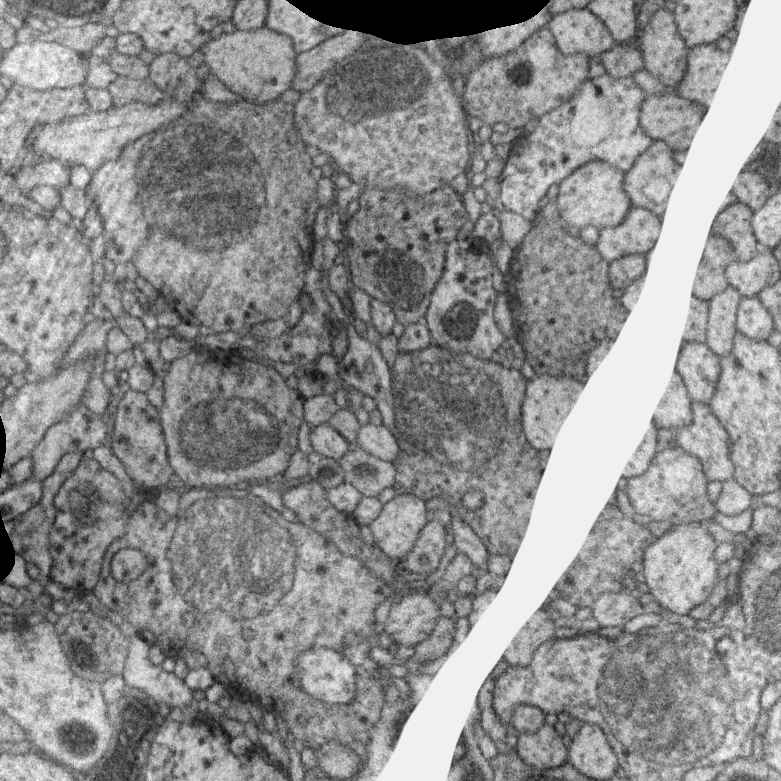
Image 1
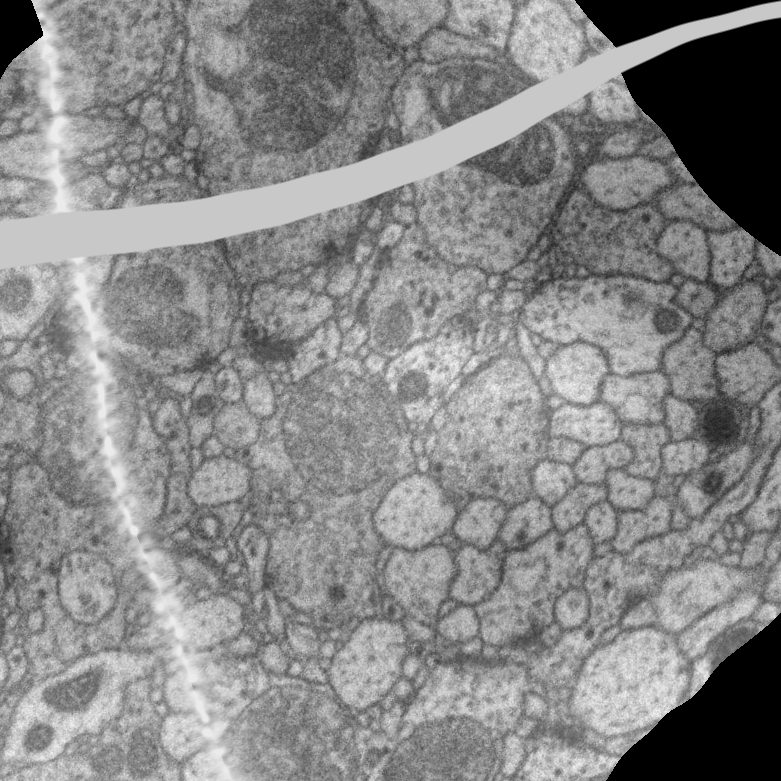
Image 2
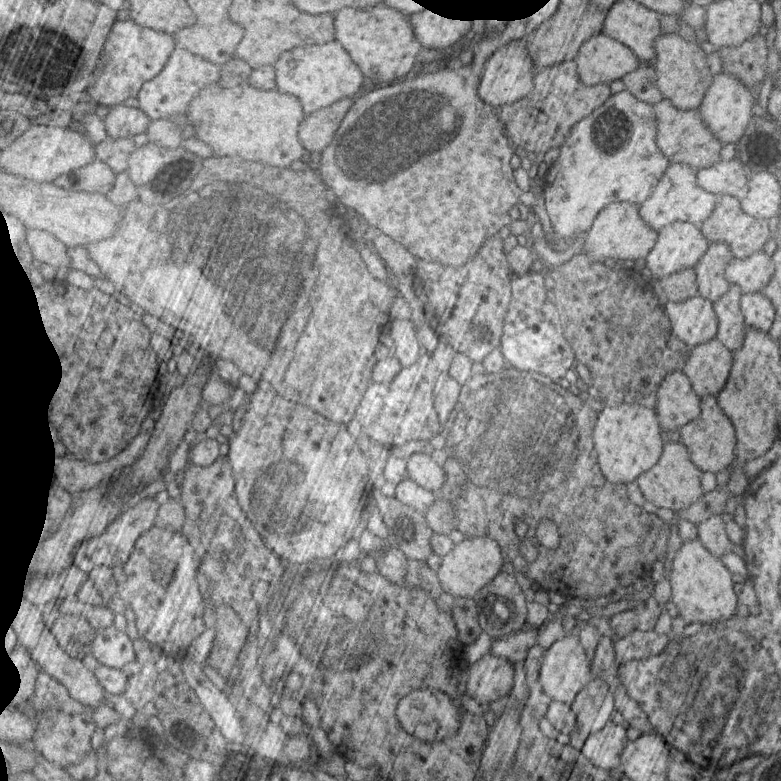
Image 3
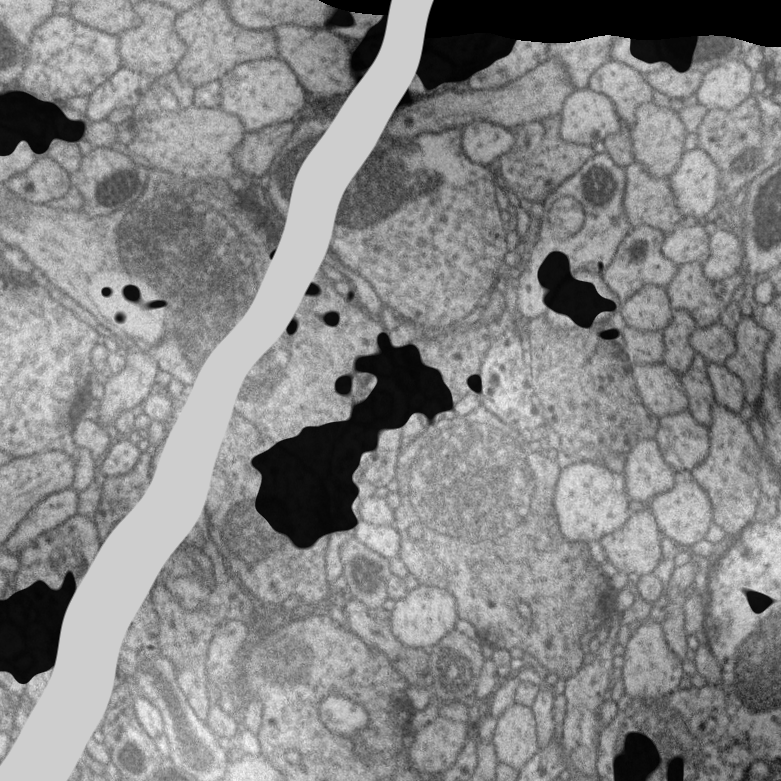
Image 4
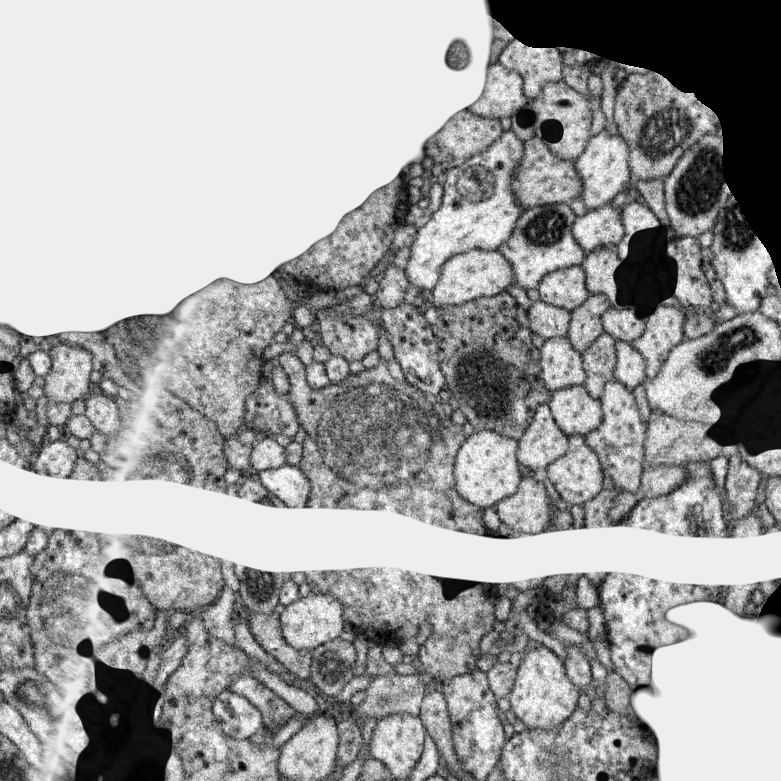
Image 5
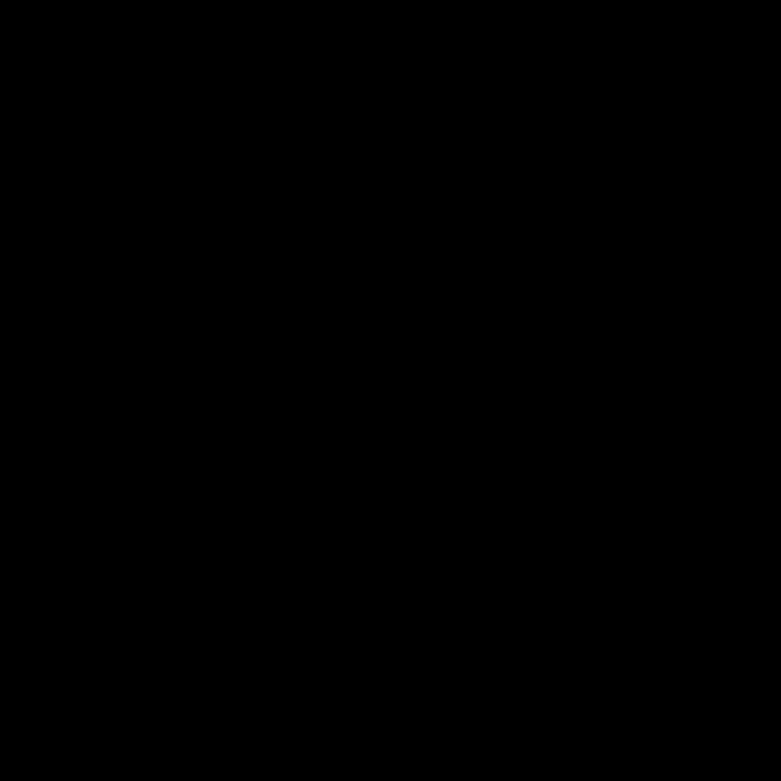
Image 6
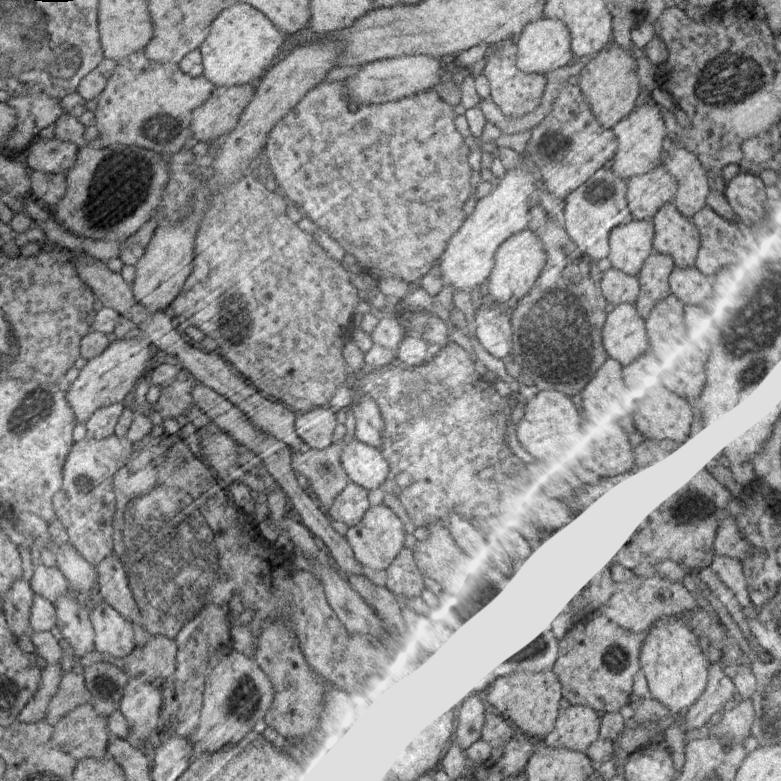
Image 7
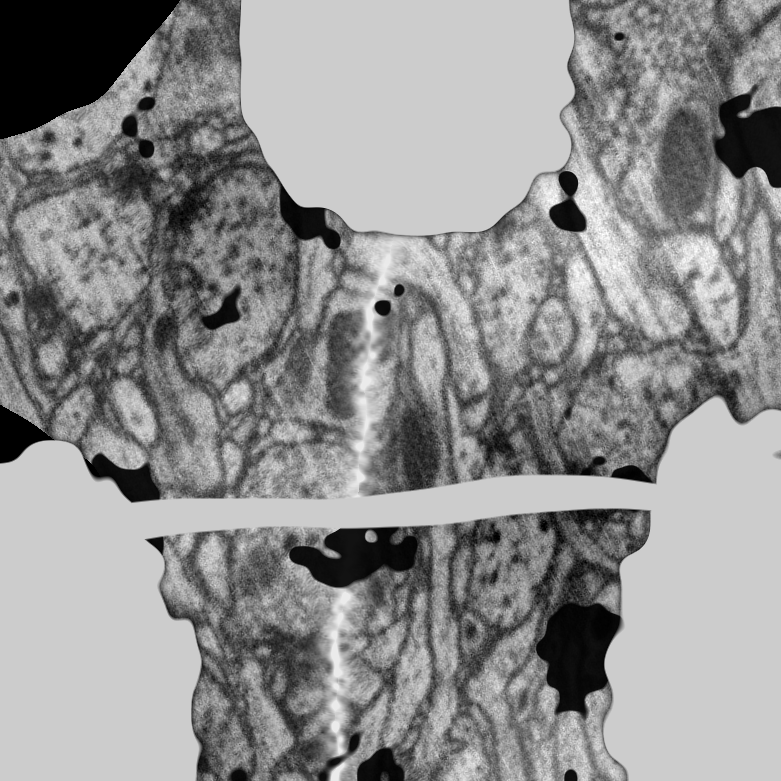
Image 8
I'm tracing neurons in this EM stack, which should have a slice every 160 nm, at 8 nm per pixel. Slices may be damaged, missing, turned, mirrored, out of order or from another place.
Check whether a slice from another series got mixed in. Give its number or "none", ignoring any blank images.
8

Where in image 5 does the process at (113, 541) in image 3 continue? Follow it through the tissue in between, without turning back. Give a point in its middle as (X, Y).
(12, 540)

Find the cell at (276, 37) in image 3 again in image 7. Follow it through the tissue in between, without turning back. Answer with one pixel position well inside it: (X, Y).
(181, 15)

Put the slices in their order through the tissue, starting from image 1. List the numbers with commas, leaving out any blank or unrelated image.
1, 2, 3, 4, 5, 7

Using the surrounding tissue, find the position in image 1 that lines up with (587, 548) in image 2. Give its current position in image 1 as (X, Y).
(756, 352)

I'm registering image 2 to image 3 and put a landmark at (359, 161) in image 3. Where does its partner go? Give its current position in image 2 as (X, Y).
(432, 92)

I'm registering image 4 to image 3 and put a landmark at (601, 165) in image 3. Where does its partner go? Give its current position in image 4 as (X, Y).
(584, 221)

